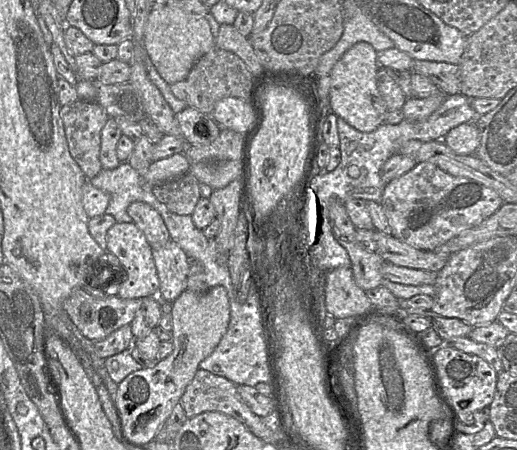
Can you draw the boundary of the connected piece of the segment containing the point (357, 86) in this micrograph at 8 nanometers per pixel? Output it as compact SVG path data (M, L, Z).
M364 41L350 47L330 72L329 104L338 117L361 132L372 132L384 123L388 109L379 92L377 71L378 52Z

